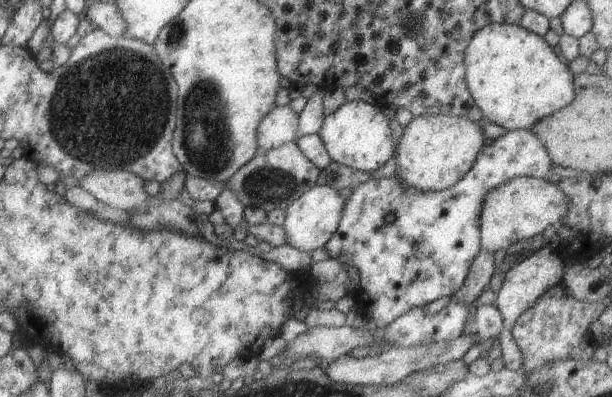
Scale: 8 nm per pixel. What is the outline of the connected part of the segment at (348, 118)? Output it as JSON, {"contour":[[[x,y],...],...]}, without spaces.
{"contour":[[[345,101],[332,114],[323,117],[318,135],[330,159],[353,170],[373,173],[394,154],[391,130],[388,119],[383,115],[382,105]]]}

